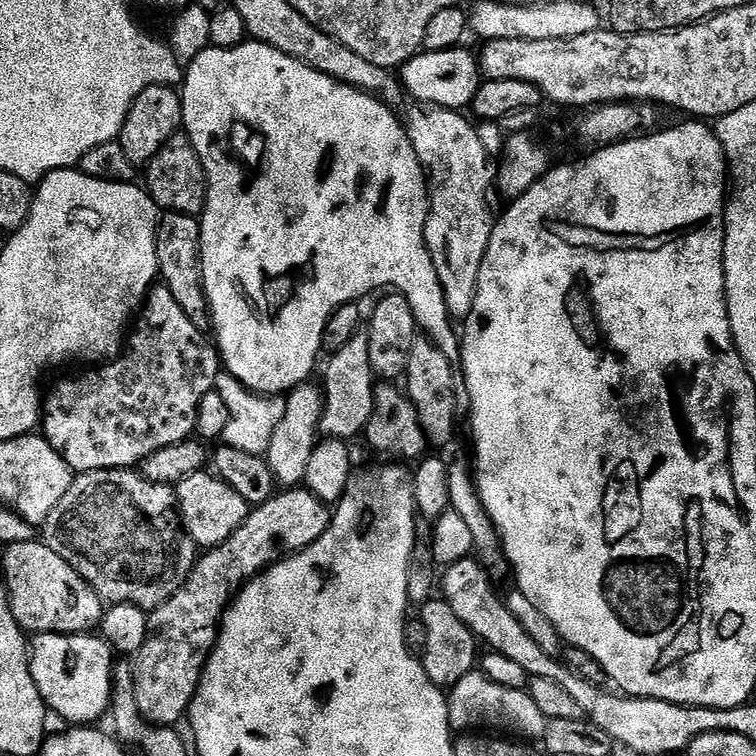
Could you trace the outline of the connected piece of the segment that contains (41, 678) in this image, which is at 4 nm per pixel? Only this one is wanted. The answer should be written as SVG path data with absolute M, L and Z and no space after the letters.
M41 632L30 640L32 677L45 705L56 711L72 726L92 726L112 703L112 670L114 649L96 634L63 636L57 632Z

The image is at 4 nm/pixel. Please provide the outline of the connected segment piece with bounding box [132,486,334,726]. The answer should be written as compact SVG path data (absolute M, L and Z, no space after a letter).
M307 487L277 491L266 502L255 505L226 542L207 549L182 586L162 606L148 613L148 637L134 653L132 673L138 710L149 722L176 726L183 716L185 719L208 664L208 654L216 647L224 614L240 589L277 560L318 542L332 524L333 515L333 509Z

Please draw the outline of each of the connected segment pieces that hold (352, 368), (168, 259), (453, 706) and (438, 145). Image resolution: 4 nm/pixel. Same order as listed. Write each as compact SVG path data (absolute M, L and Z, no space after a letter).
M357 332L346 346L342 346L327 357L328 365L324 368L322 391L324 393L324 409L320 419L320 432L327 439L352 442L356 435L367 429L370 418L374 414L377 381L372 375L370 366L370 350L368 349L368 333Z
M164 212L160 225L156 228L156 253L158 254L159 279L168 287L170 294L182 306L182 311L198 330L207 333L212 327L212 315L208 309L208 299L204 293L204 283L200 273L200 221L195 216Z
M473 670L450 690L448 723L460 734L469 730L491 730L496 734L511 734L524 742L536 742L543 737L546 721L542 710L534 706L534 698L530 698L524 688L507 688L491 680L483 671Z
M437 106L437 108L412 108L408 113L403 113L402 123L405 128L408 130L408 137L410 138L410 142L414 146L414 154L418 154L418 162L420 165L424 167L424 175L426 177L426 183L428 185L428 217L426 218L426 226L424 227L424 241L426 242L426 246L430 250L430 258L434 262L434 270L438 270L438 282L442 284L442 290L446 296L446 306L448 307L448 315L449 317L456 318L456 316L460 316L459 318L467 318L469 314L472 313L472 307L474 306L474 298L476 297L476 287L478 286L478 270L482 270L482 258L486 258L486 246L490 246L490 234L492 233L492 226L494 223L494 215L492 216L492 192L494 196L494 189L496 188L496 174L498 171L497 165L494 163L494 158L490 154L486 154L486 150L482 146L482 141L478 138L478 134L476 133L476 124L473 123L471 119L467 115L464 117L465 113L460 110L453 110L451 108L446 108L443 106Z

